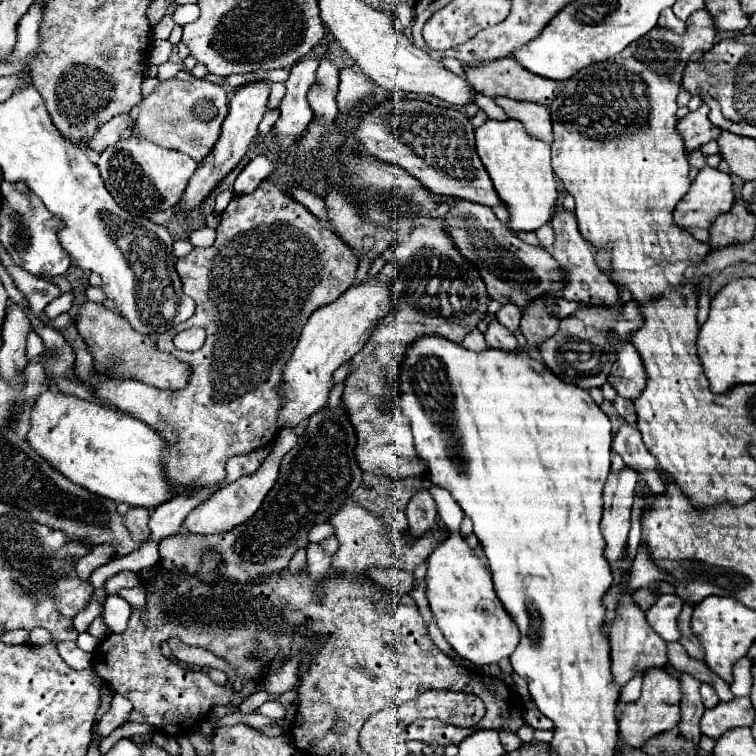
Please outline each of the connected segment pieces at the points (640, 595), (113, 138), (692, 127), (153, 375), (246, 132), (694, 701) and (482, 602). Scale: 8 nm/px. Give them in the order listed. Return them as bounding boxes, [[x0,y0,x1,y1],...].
[[633,582,657,610],[89,114,133,152],[677,104,721,152],[75,302,191,390],[179,80,271,210],[677,674,705,750],[427,484,519,664]]

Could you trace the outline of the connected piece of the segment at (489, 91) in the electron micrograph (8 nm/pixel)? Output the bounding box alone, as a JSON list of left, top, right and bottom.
[463,56,565,106]

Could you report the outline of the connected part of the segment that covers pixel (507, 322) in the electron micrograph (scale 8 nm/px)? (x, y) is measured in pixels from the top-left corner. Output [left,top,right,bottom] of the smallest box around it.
[495,302,521,332]

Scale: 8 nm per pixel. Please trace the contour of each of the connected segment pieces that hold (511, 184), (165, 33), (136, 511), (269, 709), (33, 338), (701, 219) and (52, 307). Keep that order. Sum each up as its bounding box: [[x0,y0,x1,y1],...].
[[475,120,557,230],[153,14,175,40],[125,508,149,534],[257,702,287,720],[25,332,45,360],[673,168,735,228],[45,296,73,320]]

